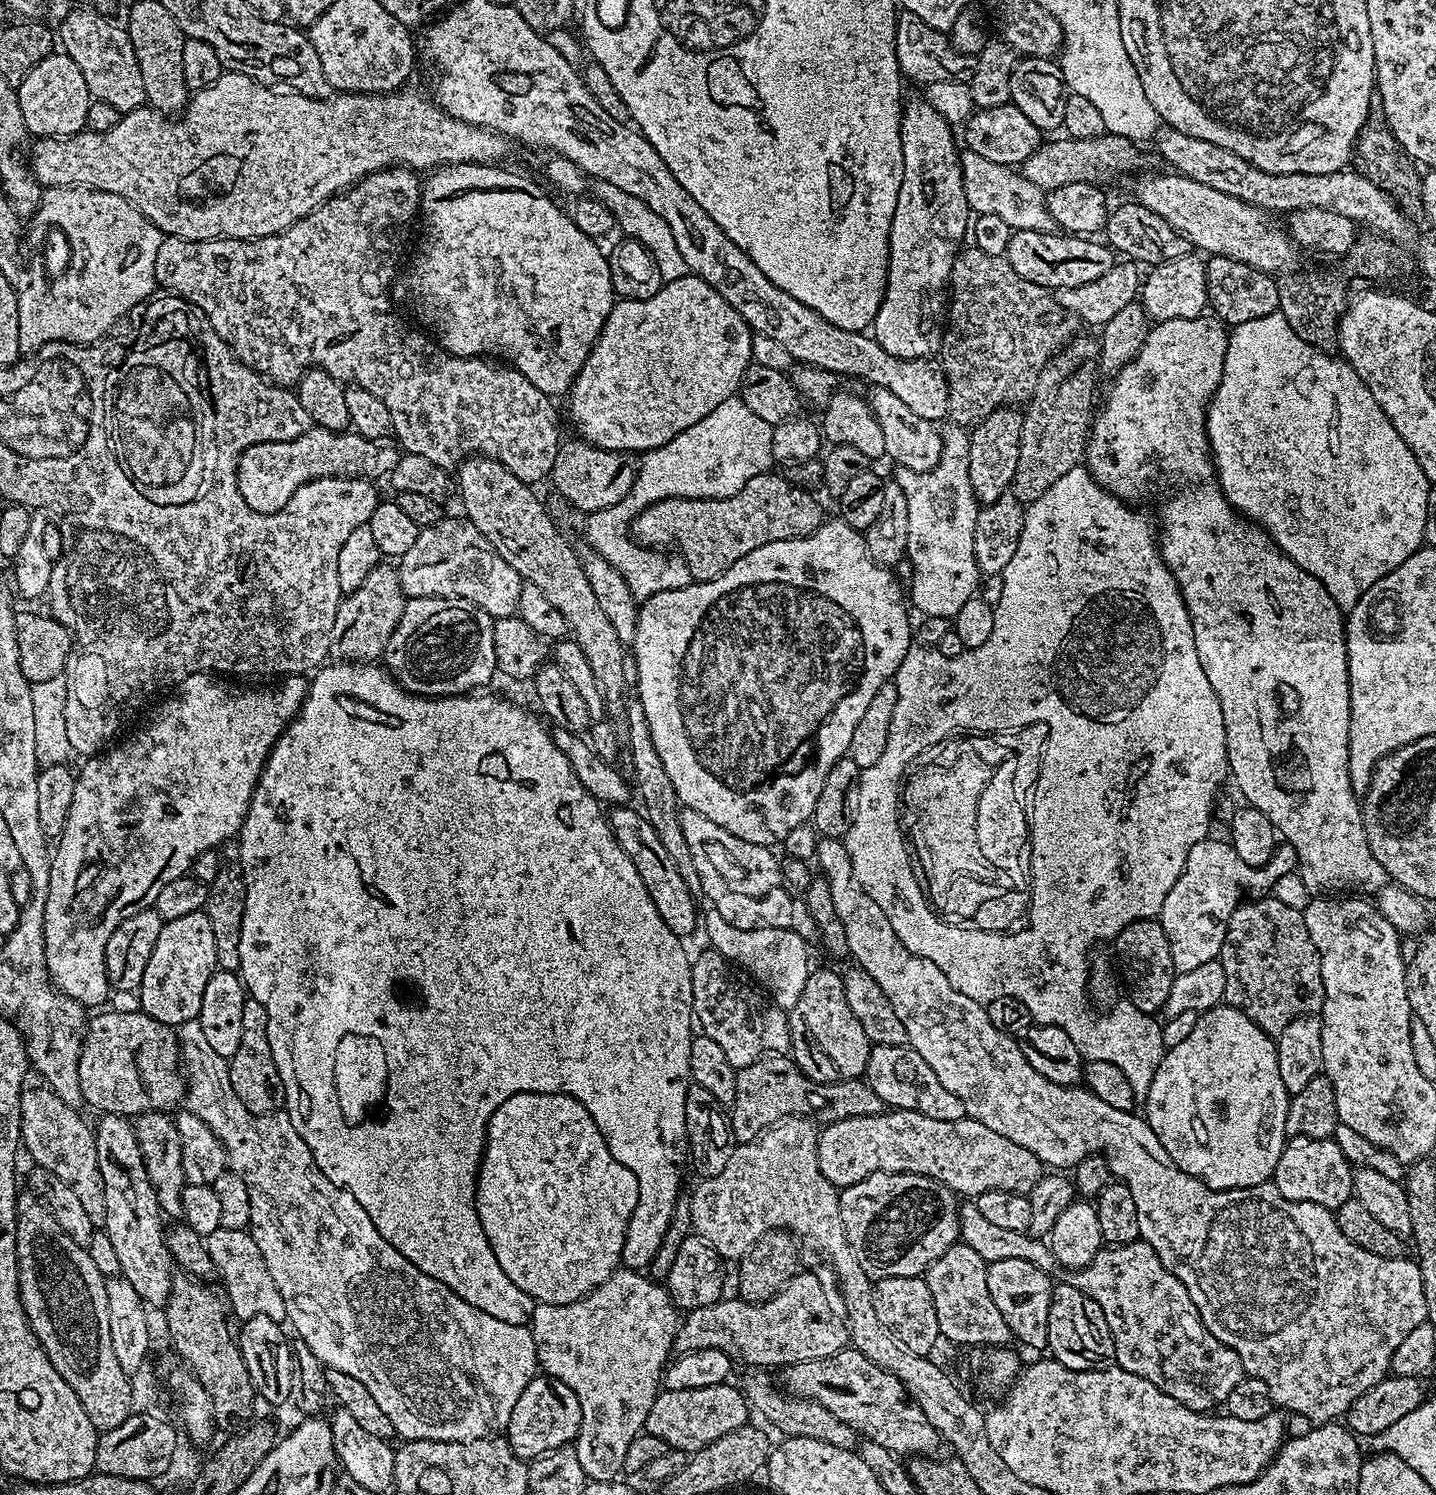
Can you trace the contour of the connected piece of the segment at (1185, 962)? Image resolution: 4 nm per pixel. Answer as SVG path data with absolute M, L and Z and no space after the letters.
M1209 838L1195 844L1186 858L1186 866L1182 866L1182 874L1178 874L1178 882L1174 882L1170 894L1166 894L1158 917L1170 944L1175 971L1194 970L1217 959L1230 918L1245 899L1244 892L1249 892L1247 895L1252 898L1271 893L1274 882L1278 882L1282 874L1290 874L1297 868L1296 851L1287 842L1281 843L1270 862L1260 868L1246 866L1246 862L1234 854L1227 839Z

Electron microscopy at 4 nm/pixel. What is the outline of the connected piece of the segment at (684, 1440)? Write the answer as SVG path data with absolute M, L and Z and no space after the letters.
M732 1382L701 1386L698 1390L661 1390L656 1393L654 1406L650 1406L650 1414L646 1414L644 1432L654 1438L662 1438L669 1448L693 1454L724 1434L747 1425L750 1420L748 1412L750 1405L747 1398Z

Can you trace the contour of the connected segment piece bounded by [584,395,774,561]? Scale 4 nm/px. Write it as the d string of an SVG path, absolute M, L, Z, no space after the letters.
M735 395L726 398L726 402L722 402L722 406L710 410L710 414L706 414L706 418L702 418L702 422L694 422L694 426L690 426L690 430L682 430L682 434L670 438L670 442L643 453L638 460L634 486L630 486L630 494L626 494L626 498L622 498L622 502L601 512L591 513L587 517L588 525L585 526L584 532L588 535L589 542L592 543L591 551L606 557L607 560L615 561L617 559L616 551L628 544L630 525L637 514L660 500L672 498L726 500L728 497L738 494L738 490L742 490L742 486L746 486L746 482L750 482L750 478L767 472L773 467L772 429L773 425L762 422L762 418L758 418L758 414L751 412L746 407L746 402L742 402L739 395Z

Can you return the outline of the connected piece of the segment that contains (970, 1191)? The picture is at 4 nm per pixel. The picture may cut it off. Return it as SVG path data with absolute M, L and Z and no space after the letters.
M885 1110L876 1116L846 1118L820 1132L818 1166L838 1190L862 1182L875 1172L922 1174L942 1182L960 1198L975 1198L986 1190L1031 1194L1046 1174L1046 1165L1026 1146L1002 1138L990 1126L971 1118L943 1121L918 1112Z

